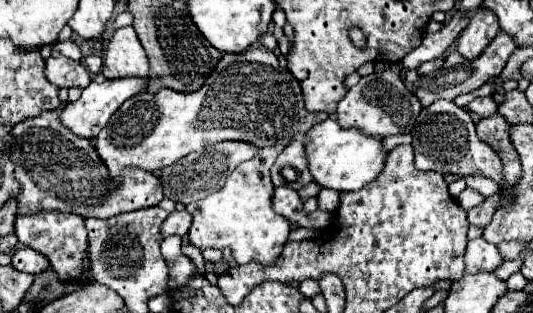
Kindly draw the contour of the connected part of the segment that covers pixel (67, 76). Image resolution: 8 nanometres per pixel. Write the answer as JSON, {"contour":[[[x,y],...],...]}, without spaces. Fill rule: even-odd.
{"contour":[[[49,57],[45,61],[45,77],[57,87],[87,87],[91,83],[89,69],[81,61],[67,57]]]}

